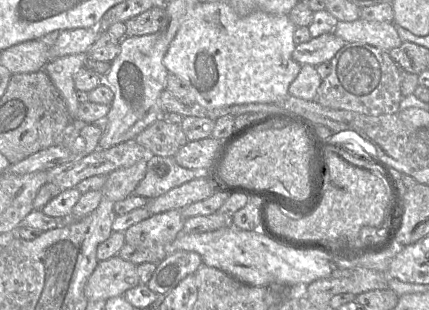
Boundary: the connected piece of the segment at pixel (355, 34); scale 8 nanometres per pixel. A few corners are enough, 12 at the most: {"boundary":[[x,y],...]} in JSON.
{"boundary":[[339,21],[333,32],[347,43],[388,52],[403,43],[394,22]]}

